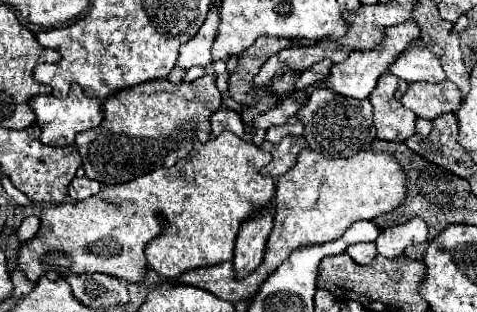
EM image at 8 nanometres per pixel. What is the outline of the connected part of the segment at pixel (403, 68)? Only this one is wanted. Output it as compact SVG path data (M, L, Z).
M411 47L411 49L403 51L397 57L397 61L389 67L389 71L407 83L445 81L445 73L441 69L441 59L437 59L437 55L433 55L431 51L419 49L419 47Z

